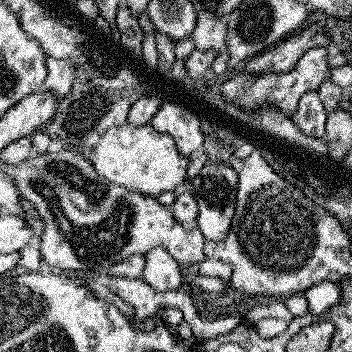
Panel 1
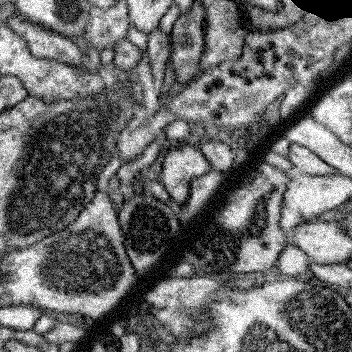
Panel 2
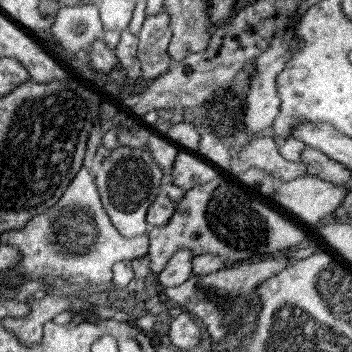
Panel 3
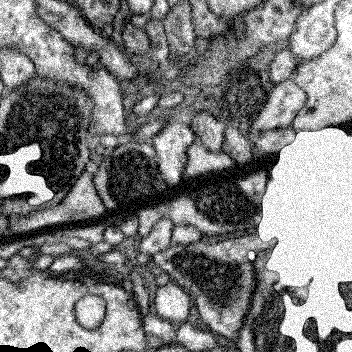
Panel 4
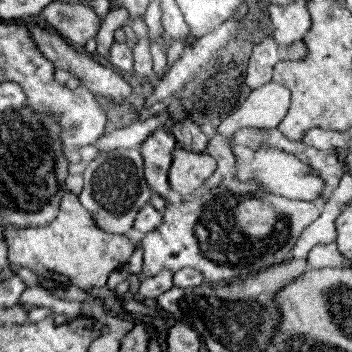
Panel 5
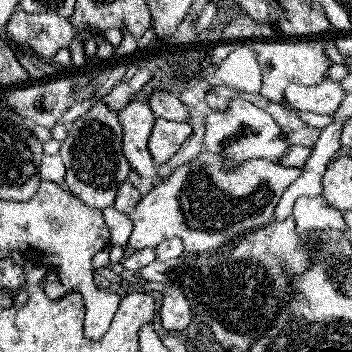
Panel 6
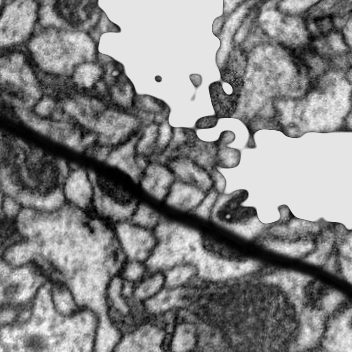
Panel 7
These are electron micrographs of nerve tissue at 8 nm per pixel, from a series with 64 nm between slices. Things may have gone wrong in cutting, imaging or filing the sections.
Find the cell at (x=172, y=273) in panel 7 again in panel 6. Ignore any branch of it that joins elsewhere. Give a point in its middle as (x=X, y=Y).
(x=166, y=250)

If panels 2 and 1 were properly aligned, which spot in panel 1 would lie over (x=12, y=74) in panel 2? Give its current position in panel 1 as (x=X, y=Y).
(x=307, y=95)

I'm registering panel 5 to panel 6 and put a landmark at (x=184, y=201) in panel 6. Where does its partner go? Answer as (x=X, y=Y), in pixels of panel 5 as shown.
(x=201, y=233)

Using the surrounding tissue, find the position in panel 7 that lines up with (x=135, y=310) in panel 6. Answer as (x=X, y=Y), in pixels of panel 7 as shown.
(x=143, y=343)

